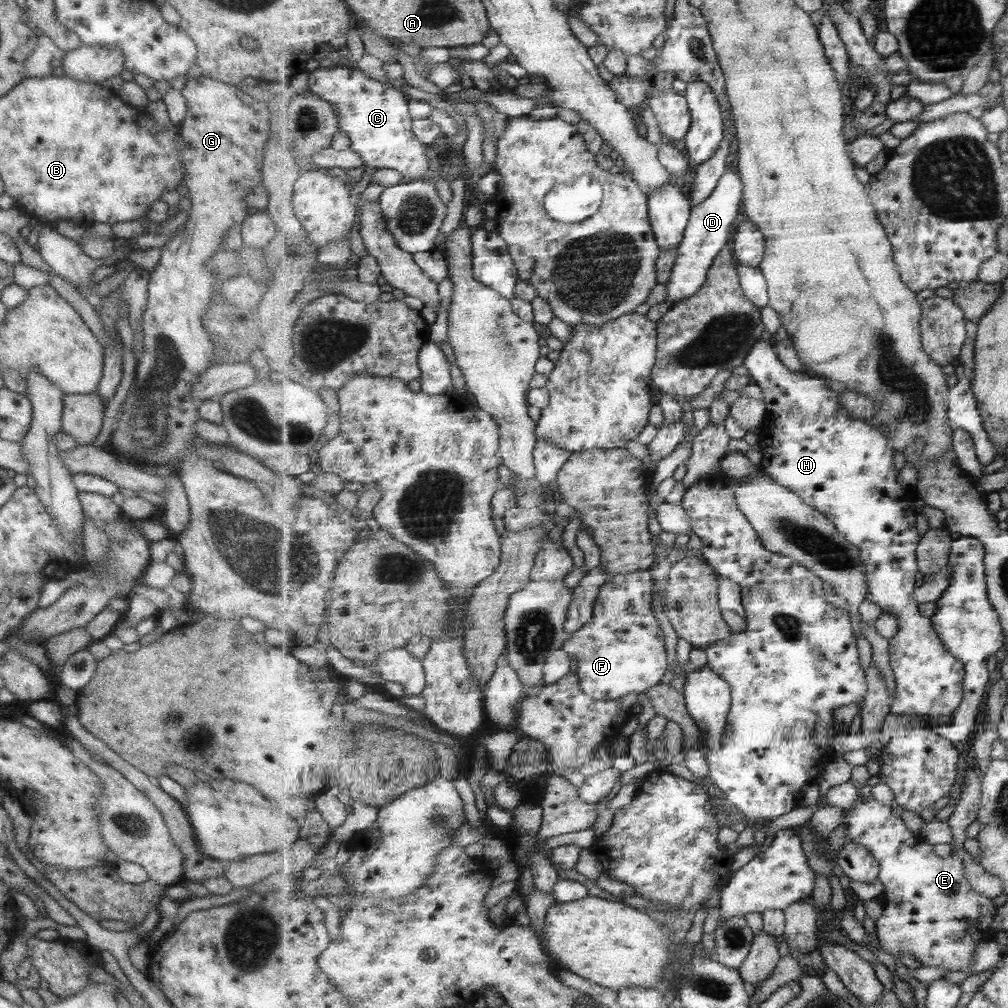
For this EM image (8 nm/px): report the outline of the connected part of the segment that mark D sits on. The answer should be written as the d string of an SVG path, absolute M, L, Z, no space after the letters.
M736 164L720 178L715 190L699 206L692 208L689 224L678 246L678 257L670 283L667 285L665 302L671 307L676 302L696 293L707 282L710 268L719 253L730 241L733 226L742 217L744 184Z

